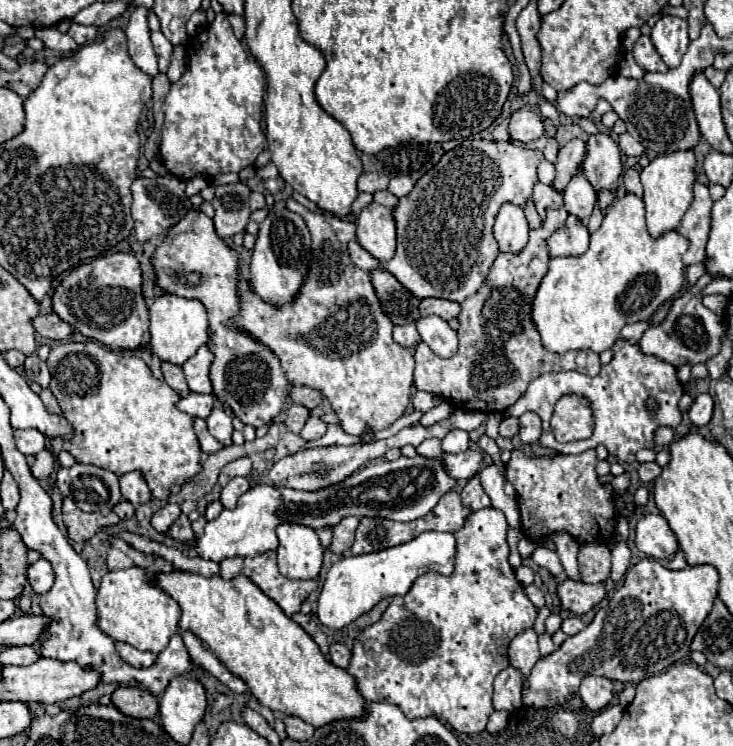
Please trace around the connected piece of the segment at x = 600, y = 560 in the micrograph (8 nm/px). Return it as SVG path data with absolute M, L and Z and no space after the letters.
M581 545L579 569L583 583L601 583L609 579L611 551L607 545Z

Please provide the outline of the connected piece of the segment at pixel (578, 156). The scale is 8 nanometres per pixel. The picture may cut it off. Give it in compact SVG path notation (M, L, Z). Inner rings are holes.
M571 139L565 147L561 147L559 151L559 159L555 163L555 171L557 171L557 177L555 177L555 183L553 187L563 193L563 189L567 187L567 183L581 173L581 165L583 165L583 159L587 155L587 143L581 141L581 139Z

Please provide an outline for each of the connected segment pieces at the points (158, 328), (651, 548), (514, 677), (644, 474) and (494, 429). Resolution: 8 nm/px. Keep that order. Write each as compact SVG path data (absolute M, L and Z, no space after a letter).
M165 293L155 299L155 303L149 307L151 313L151 351L169 363L183 365L195 351L209 341L209 323L207 323L207 313L201 301L197 299L185 299L173 293Z
M645 515L637 523L635 545L641 553L653 559L669 559L677 553L679 543L663 515Z
M513 665L503 669L495 677L495 693L493 693L493 705L495 709L515 711L521 707L521 673Z
M641 463L639 467L639 477L643 483L651 483L661 475L661 467L657 463Z
M491 413L489 415L489 419L487 419L487 435L489 437L493 437L493 439L497 439L499 437L499 423L501 423L501 419L503 419L503 415L499 415L499 413Z

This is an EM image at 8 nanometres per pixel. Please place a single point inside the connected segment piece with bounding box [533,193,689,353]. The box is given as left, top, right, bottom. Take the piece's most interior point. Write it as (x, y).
(626, 275)

